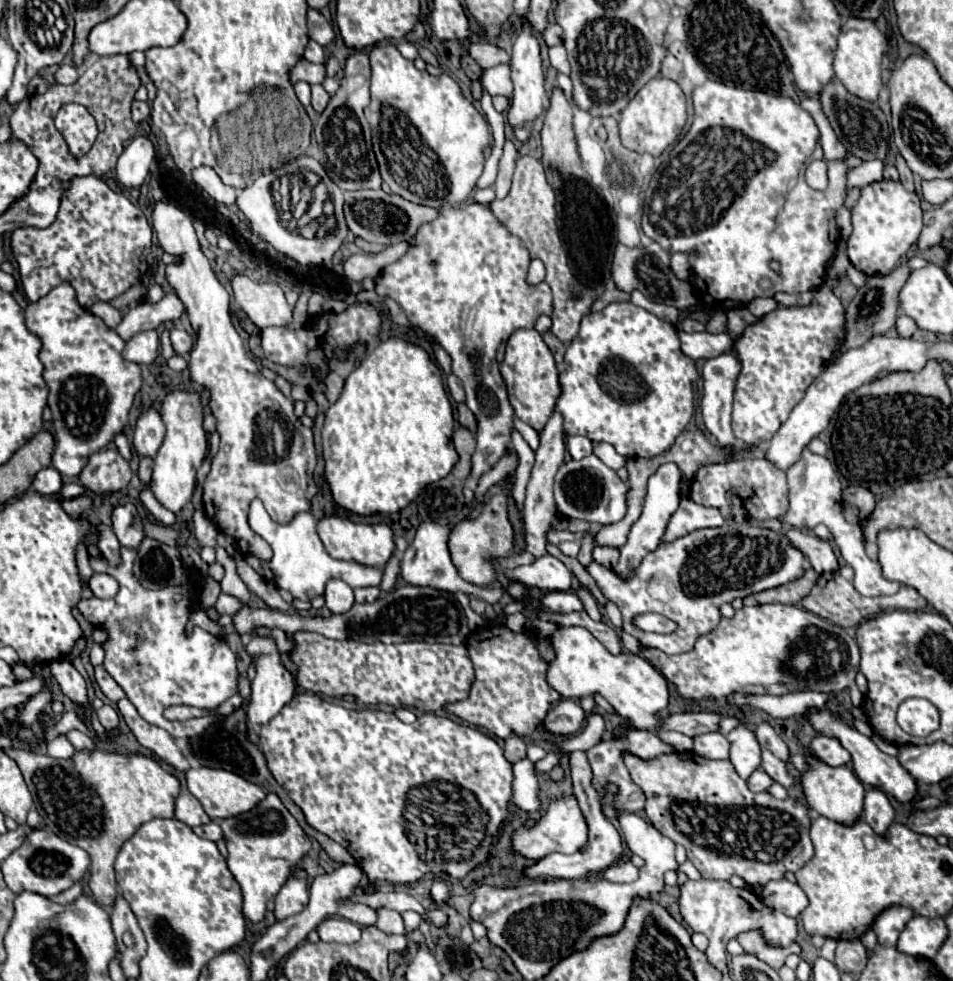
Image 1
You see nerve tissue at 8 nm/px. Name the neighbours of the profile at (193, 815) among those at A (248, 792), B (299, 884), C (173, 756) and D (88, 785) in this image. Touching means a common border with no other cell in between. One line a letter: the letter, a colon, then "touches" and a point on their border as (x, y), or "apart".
A: touches (199, 802)
B: apart
C: apart
D: touches (174, 803)

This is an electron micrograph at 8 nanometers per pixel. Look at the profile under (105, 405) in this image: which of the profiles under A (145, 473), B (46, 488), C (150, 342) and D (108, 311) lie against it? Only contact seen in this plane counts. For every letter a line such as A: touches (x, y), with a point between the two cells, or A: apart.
A: apart
B: touches (58, 471)
C: touches (125, 359)
D: touches (101, 320)

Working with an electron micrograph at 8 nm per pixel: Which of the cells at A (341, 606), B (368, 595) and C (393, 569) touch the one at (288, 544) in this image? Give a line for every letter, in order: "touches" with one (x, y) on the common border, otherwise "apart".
A: touches (337, 578)
B: touches (365, 586)
C: touches (382, 578)

